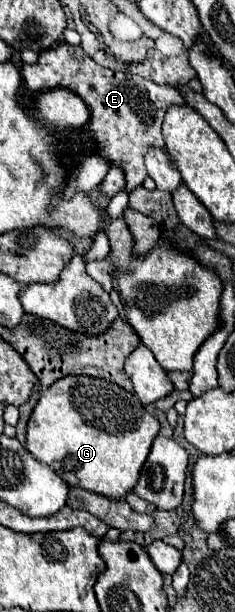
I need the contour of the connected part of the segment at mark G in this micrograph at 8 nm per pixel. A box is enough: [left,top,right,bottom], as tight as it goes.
[26,376,160,500]

